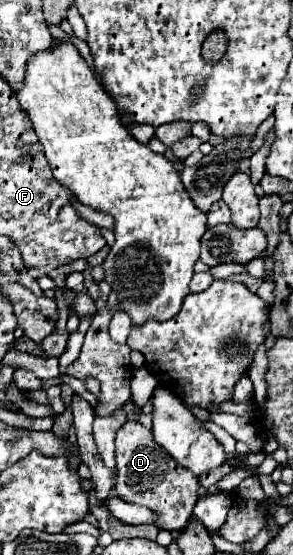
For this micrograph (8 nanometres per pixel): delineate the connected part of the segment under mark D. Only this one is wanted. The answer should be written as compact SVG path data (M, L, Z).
M125 421L115 437L117 447L117 477L115 477L115 493L127 501L145 505L147 509L157 513L157 521L153 523L157 529L165 531L181 531L193 515L193 507L199 499L199 479L183 469L169 453L163 453L159 445L155 445L151 431L143 427L139 421Z

